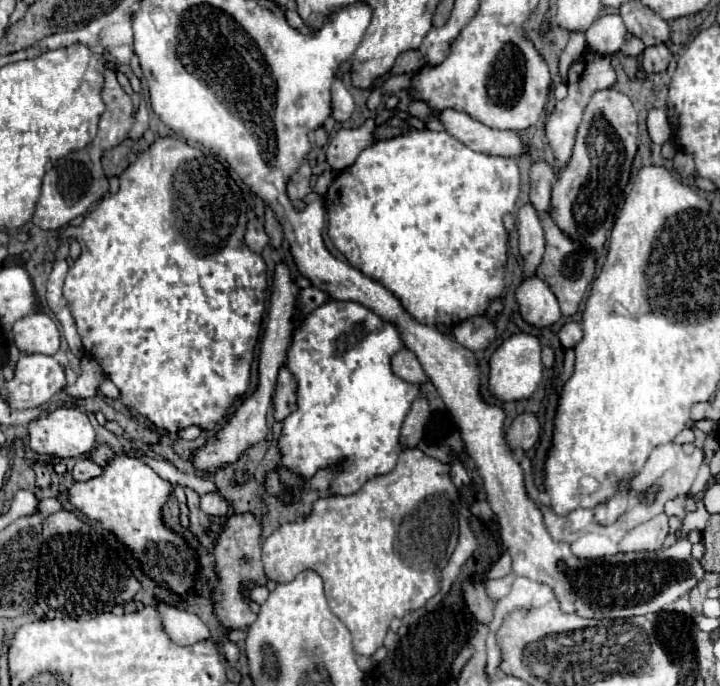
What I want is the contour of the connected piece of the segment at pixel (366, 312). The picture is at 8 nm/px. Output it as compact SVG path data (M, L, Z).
M329 299L311 311L295 331L287 353L287 367L299 381L299 405L297 411L283 421L283 433L279 439L281 465L311 479L319 469L341 463L343 471L331 483L335 495L357 493L369 479L389 473L403 451L399 445L403 419L421 393L421 385L399 379L391 369L391 357L403 347L405 343L397 327L385 323L385 319L359 303Z

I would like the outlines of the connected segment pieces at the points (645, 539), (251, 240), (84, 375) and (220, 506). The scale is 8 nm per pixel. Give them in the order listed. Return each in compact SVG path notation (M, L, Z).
M655 515L653 519L633 527L617 545L623 553L643 553L643 551L657 551L663 545L663 539L669 533L667 515Z
M251 219L247 223L247 233L245 233L245 241L247 241L247 247L253 251L253 253L261 253L263 247L267 245L269 237L263 229L263 221L261 219Z
M85 355L81 359L81 375L71 387L67 387L67 393L73 395L75 399L93 397L93 395L97 395L99 385L101 385L103 379L105 379L105 373L103 373L101 365L93 357Z
M207 493L201 497L201 511L211 517L223 517L227 515L227 509L229 509L227 501L215 493Z

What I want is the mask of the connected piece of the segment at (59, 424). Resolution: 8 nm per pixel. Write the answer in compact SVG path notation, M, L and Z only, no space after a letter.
M57 407L55 411L41 415L28 425L28 445L37 453L53 455L59 458L81 457L95 447L95 431L89 423L89 417L79 407Z

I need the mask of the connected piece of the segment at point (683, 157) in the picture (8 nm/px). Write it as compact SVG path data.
M678 151L673 158L674 169L679 174L691 177L695 174L695 163L692 155Z

